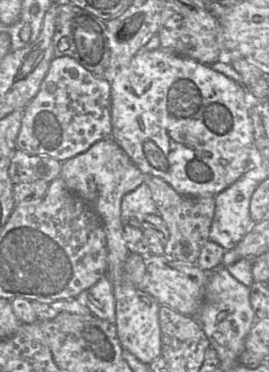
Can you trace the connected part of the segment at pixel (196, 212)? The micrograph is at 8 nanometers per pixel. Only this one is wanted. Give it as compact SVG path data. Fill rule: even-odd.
M145 176L145 183L150 188L157 213L163 219L169 232L168 241L164 246L164 254L183 263L197 264L200 251L209 240L216 206L215 197L181 195L164 180L155 176Z

